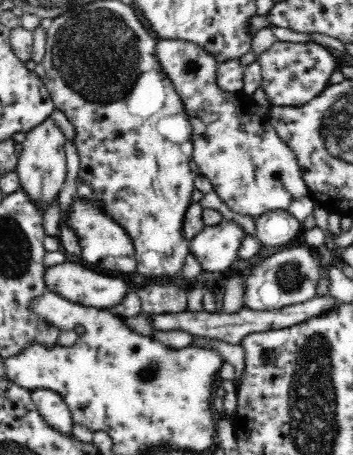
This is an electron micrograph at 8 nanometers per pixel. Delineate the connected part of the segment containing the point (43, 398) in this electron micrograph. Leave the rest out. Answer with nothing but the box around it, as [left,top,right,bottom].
[28,388,72,434]

